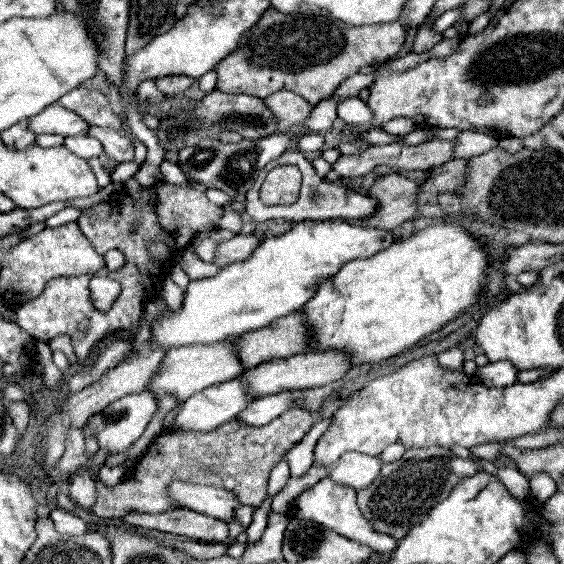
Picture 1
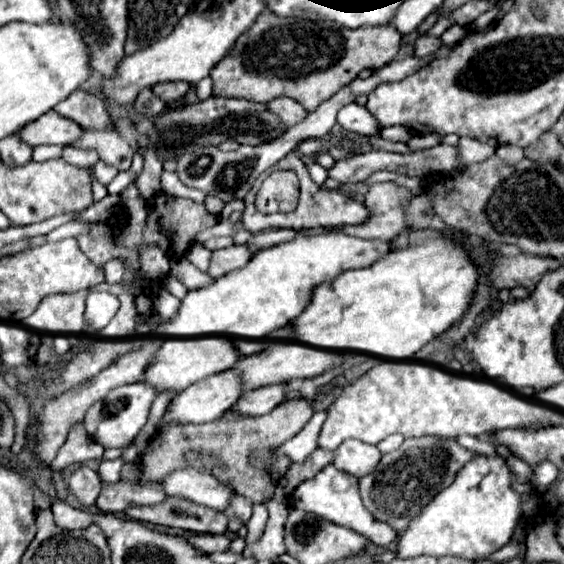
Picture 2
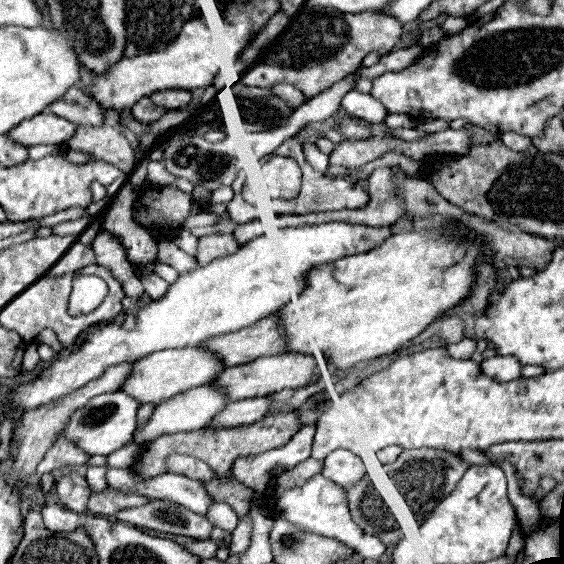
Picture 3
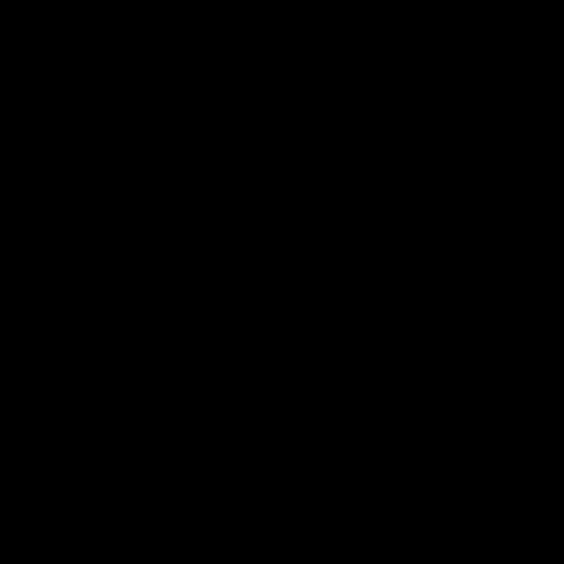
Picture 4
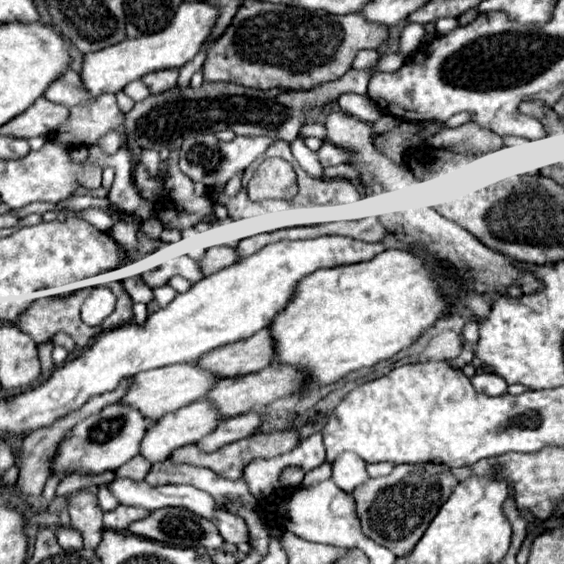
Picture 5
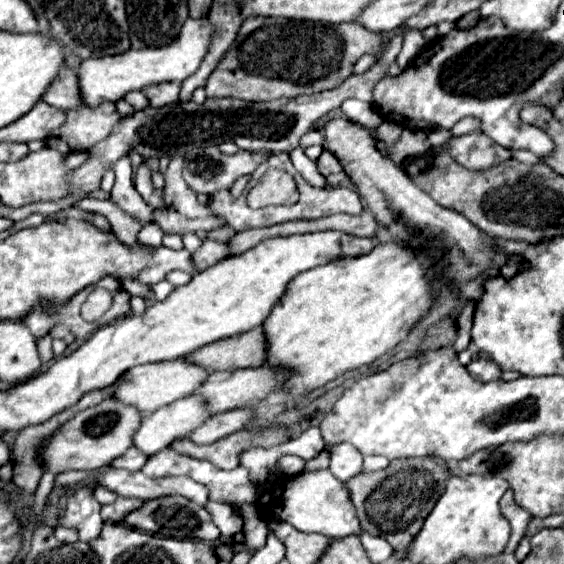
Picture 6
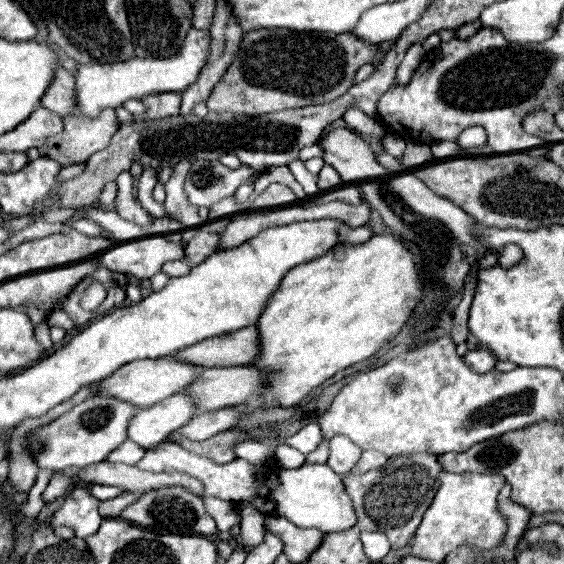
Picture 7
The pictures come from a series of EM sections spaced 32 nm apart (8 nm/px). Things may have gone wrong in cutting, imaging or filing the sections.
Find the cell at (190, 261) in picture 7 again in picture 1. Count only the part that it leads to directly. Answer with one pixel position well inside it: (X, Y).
(239, 248)

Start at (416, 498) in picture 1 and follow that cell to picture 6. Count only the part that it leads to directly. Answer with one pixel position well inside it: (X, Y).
(393, 504)

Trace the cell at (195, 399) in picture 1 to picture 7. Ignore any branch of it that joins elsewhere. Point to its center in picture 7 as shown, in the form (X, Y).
(151, 426)

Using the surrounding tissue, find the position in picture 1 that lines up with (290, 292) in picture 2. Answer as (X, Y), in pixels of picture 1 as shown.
(292, 282)

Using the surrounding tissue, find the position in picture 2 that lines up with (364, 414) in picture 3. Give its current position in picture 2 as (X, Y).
(365, 405)

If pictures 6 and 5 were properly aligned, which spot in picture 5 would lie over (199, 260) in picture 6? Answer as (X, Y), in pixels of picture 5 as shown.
(201, 266)

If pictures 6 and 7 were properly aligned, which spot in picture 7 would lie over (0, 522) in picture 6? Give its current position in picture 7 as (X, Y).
(0, 517)

